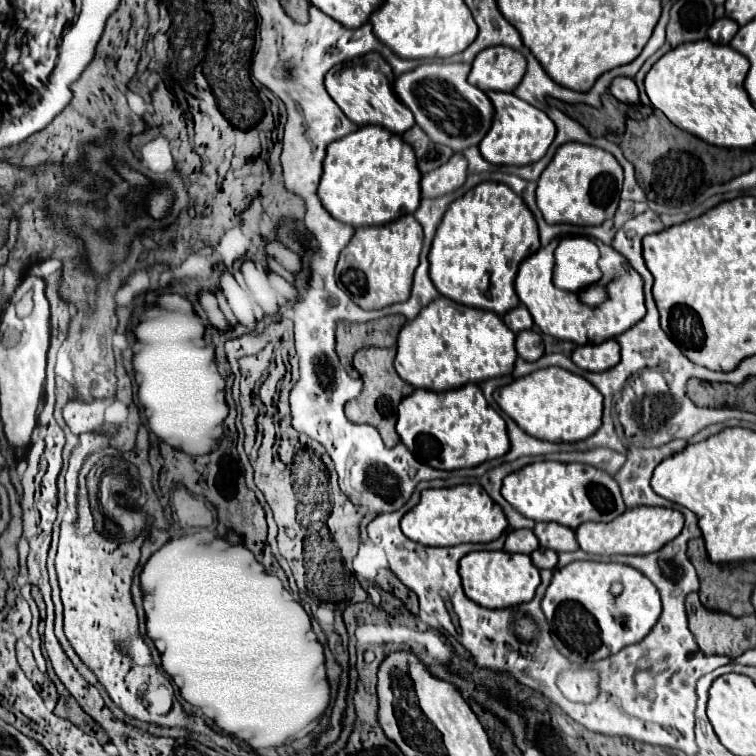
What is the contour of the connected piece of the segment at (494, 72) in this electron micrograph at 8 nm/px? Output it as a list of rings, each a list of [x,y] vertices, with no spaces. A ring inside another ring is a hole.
[[[507,46],[485,48],[473,60],[469,82],[481,88],[483,92],[487,90],[513,92],[525,74],[525,66],[527,62],[523,54],[513,48]]]

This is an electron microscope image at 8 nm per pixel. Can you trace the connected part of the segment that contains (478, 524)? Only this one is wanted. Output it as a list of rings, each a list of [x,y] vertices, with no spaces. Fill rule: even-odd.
[[[459,484],[453,488],[431,488],[421,492],[421,500],[401,518],[401,530],[423,546],[457,546],[465,542],[491,542],[503,534],[507,518],[499,504],[483,492],[479,484]]]

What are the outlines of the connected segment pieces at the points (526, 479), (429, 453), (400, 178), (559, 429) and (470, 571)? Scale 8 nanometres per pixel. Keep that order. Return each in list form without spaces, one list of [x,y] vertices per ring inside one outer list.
[[[533,462],[519,468],[503,480],[503,498],[525,518],[535,522],[557,522],[577,528],[581,522],[611,522],[625,512],[625,504],[617,482],[607,472],[589,464],[563,464],[563,462]]]
[[[475,384],[451,392],[413,390],[413,394],[405,396],[399,404],[397,434],[419,462],[439,470],[473,468],[499,458],[509,450],[503,418],[487,404],[481,388]]]
[[[363,126],[351,134],[347,134],[341,140],[335,140],[327,148],[325,156],[325,168],[319,184],[319,198],[323,200],[323,206],[327,212],[345,224],[351,224],[355,228],[359,226],[377,226],[387,224],[391,220],[397,220],[399,216],[413,214],[419,208],[421,200],[421,172],[417,168],[415,150],[411,144],[407,144],[399,134],[387,132],[381,126]]]
[[[541,368],[527,376],[513,380],[507,386],[501,386],[493,392],[499,408],[517,422],[527,434],[549,440],[549,442],[577,442],[591,436],[601,426],[603,414],[603,396],[599,390],[587,382],[583,376],[577,376],[563,368]]]
[[[503,550],[469,552],[459,562],[459,574],[463,580],[465,594],[473,602],[487,606],[487,608],[507,608],[507,606],[517,606],[517,604],[529,602],[535,596],[537,586],[541,584],[539,568],[535,568],[535,564],[531,564],[529,556],[507,554]]]

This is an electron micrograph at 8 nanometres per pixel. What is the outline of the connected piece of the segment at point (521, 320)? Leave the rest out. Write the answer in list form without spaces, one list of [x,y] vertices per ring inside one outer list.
[[[519,304],[519,306],[513,308],[511,312],[507,312],[507,314],[503,316],[503,322],[505,322],[515,334],[533,328],[533,318],[531,318],[529,310],[527,310],[523,304]]]

